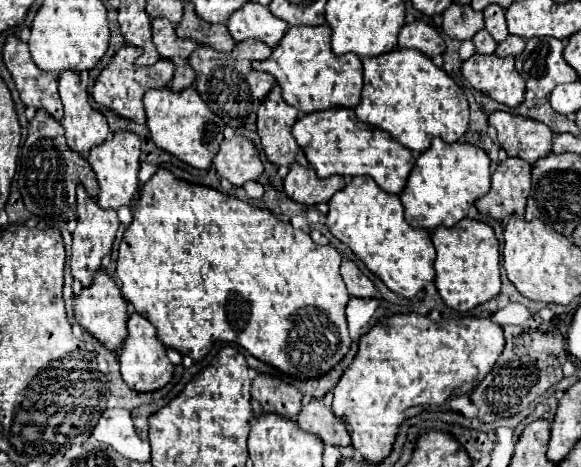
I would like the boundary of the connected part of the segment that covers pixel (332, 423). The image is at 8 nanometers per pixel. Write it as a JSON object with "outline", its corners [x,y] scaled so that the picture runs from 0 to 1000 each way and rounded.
{"outline":[[[537,852],[527,869],[520,869],[509,904],[520,921],[551,934],[561,951],[578,951],[578,955],[602,951],[596,908],[571,882],[568,869],[558,865],[554,852]]]}

